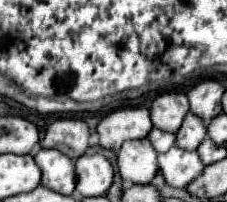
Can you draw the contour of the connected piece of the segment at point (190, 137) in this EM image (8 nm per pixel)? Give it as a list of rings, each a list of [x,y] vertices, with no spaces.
[[[186,114],[186,122],[182,128],[176,132],[178,134],[178,146],[184,150],[198,150],[200,142],[208,136],[208,126],[202,118],[196,114]]]

